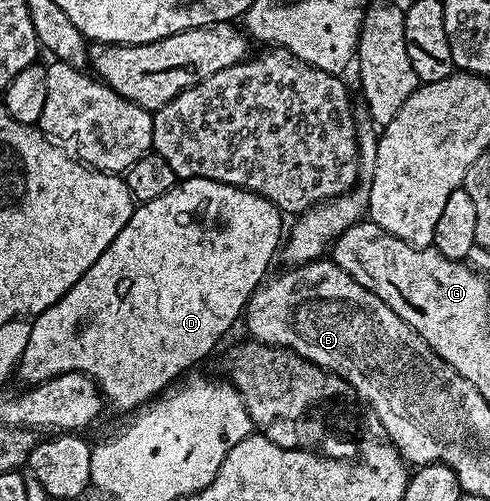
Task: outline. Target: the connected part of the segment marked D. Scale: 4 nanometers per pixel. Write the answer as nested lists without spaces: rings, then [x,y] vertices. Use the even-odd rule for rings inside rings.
[[[181,179],[176,186],[162,193],[162,197],[154,197],[154,201],[139,204],[133,210],[130,221],[124,226],[122,233],[114,237],[106,253],[102,253],[102,257],[98,257],[98,261],[94,261],[94,265],[86,269],[84,276],[57,303],[50,305],[50,309],[46,309],[31,320],[30,341],[26,341],[26,353],[22,353],[20,358],[18,379],[20,375],[24,385],[35,385],[45,383],[47,379],[53,379],[56,375],[77,371],[83,375],[89,375],[96,382],[105,400],[111,406],[113,403],[120,411],[133,410],[132,412],[135,412],[153,402],[157,396],[167,392],[181,378],[179,375],[183,371],[188,371],[195,363],[202,362],[215,349],[216,342],[235,323],[238,323],[244,314],[245,307],[248,306],[249,297],[254,294],[261,283],[265,282],[269,274],[267,271],[272,263],[272,254],[275,251],[277,254],[281,250],[282,236],[286,231],[284,219],[282,212],[270,201],[266,201],[266,197],[255,195],[253,191],[247,191],[229,183],[219,183],[213,179]]]

